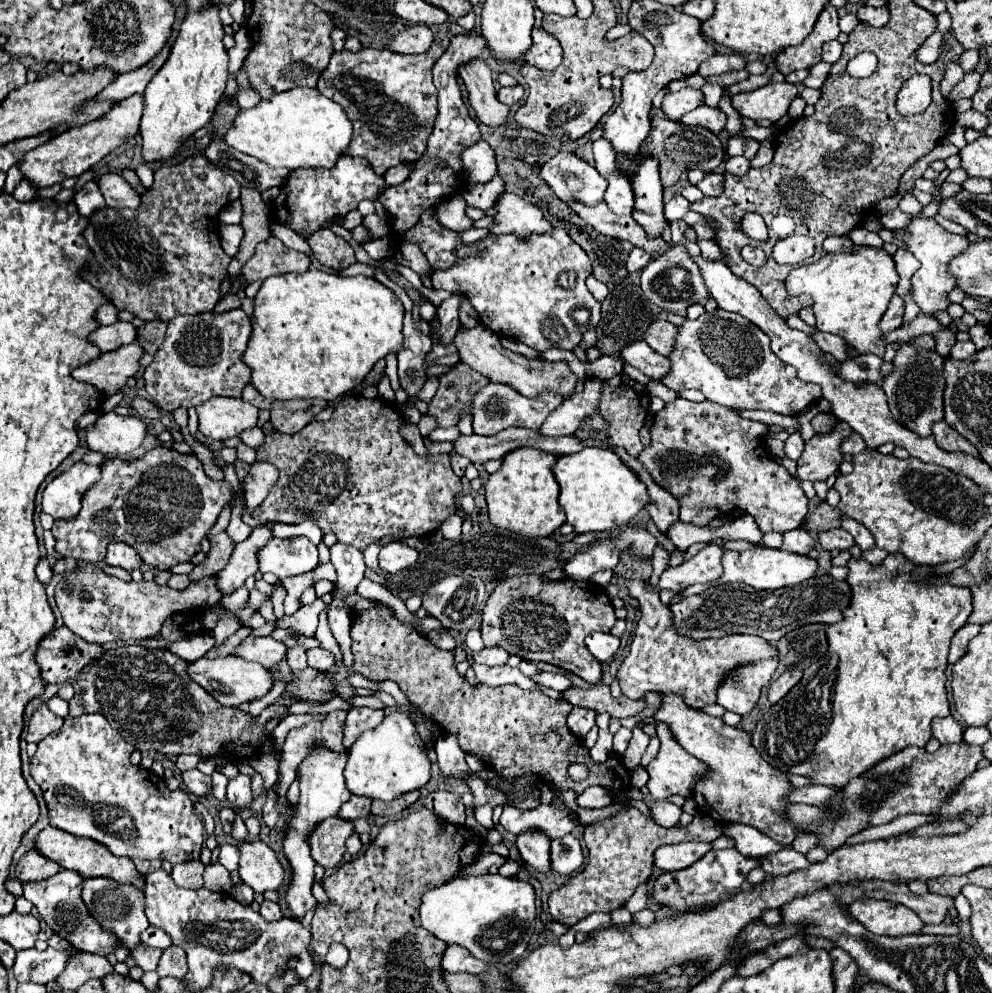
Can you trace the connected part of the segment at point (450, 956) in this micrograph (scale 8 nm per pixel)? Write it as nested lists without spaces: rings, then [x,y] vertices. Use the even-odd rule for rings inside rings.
[[[449,946],[449,948],[445,948],[445,952],[441,956],[441,968],[445,972],[481,974],[481,972],[489,970],[489,964],[481,964],[481,960],[473,960],[473,956],[469,956],[469,952],[465,952],[465,948]]]

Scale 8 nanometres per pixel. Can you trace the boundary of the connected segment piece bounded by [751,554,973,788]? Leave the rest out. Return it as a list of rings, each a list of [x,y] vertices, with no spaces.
[[[889,554],[881,564],[869,564],[863,558],[851,558],[847,562],[847,570],[849,572],[847,572],[845,582],[851,586],[851,602],[843,610],[843,620],[829,624],[825,628],[827,654],[803,670],[803,678],[799,680],[799,684],[795,684],[785,698],[781,698],[777,704],[773,704],[765,712],[765,716],[757,722],[755,730],[751,732],[751,744],[773,768],[777,768],[781,772],[805,776],[813,784],[823,784],[823,786],[833,786],[833,788],[841,788],[841,784],[847,784],[853,776],[859,776],[863,770],[869,770],[869,766],[891,756],[893,752],[899,752],[901,748],[907,748],[911,744],[923,748],[927,744],[927,740],[931,738],[931,720],[935,716],[949,716],[949,700],[947,700],[947,688],[945,688],[945,680],[947,680],[945,668],[947,668],[949,644],[951,644],[953,634],[967,622],[969,612],[973,610],[969,604],[969,588],[951,586],[951,584],[937,586],[931,580],[927,580],[925,574],[919,574],[915,570],[915,564],[909,562],[901,554]]]

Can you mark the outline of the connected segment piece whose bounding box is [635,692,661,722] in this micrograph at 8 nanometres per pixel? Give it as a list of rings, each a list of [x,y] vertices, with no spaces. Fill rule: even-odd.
[[[647,692],[645,696],[643,696],[643,700],[647,702],[647,708],[643,710],[643,712],[639,712],[635,718],[637,720],[649,720],[649,718],[653,718],[653,714],[659,710],[659,704],[661,704],[661,696],[657,694],[657,692]]]

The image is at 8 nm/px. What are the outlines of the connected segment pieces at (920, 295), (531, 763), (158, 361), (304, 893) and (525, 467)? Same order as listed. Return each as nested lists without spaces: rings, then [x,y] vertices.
[[[917,218],[907,226],[905,242],[909,246],[909,252],[921,262],[919,272],[911,278],[913,298],[915,298],[917,306],[929,316],[937,310],[947,310],[947,306],[949,306],[947,294],[953,290],[953,280],[949,280],[947,264],[953,256],[957,256],[957,252],[961,252],[961,248],[965,248],[965,244],[969,244],[969,240],[965,236],[943,230],[933,218]]]
[[[385,606],[359,612],[351,624],[351,640],[355,672],[373,682],[393,680],[443,732],[455,734],[465,752],[477,754],[487,768],[501,776],[521,776],[523,772],[535,774],[545,784],[553,784],[559,790],[571,788],[577,794],[589,786],[603,786],[613,794],[629,788],[631,774],[629,770],[625,772],[619,756],[607,758],[599,764],[599,772],[589,772],[581,782],[575,782],[567,774],[571,764],[579,762],[589,770],[593,770],[593,764],[589,750],[565,724],[571,712],[571,706],[565,700],[549,698],[539,690],[523,690],[513,684],[473,688],[457,674],[451,650],[433,646],[429,638],[419,636],[415,628],[395,620]]]
[[[175,316],[167,322],[163,344],[155,352],[153,362],[145,368],[143,378],[147,394],[159,408],[167,412],[173,412],[181,406],[199,406],[215,396],[241,398],[241,390],[249,384],[249,368],[241,360],[241,352],[245,352],[245,344],[249,342],[249,332],[251,330],[207,330],[207,320],[195,320],[195,316]]]
[[[313,742],[313,744],[309,744],[309,752],[307,752],[305,760],[297,768],[301,794],[299,794],[299,802],[293,808],[293,816],[289,820],[289,828],[285,830],[285,838],[283,838],[283,854],[287,856],[291,872],[293,872],[291,884],[285,892],[285,902],[295,920],[303,918],[305,912],[317,906],[317,900],[311,894],[315,881],[315,860],[309,854],[307,840],[313,834],[313,830],[317,828],[317,824],[321,824],[329,816],[335,816],[339,812],[341,804],[351,798],[351,794],[347,792],[347,786],[345,786],[345,776],[343,776],[345,764],[347,764],[347,754],[337,754],[331,748],[323,746],[321,742]]]
[[[519,448],[505,456],[501,470],[491,474],[485,484],[487,516],[493,526],[527,538],[545,538],[565,524],[565,512],[557,504],[557,480],[551,472],[553,460],[557,458],[535,448]]]

